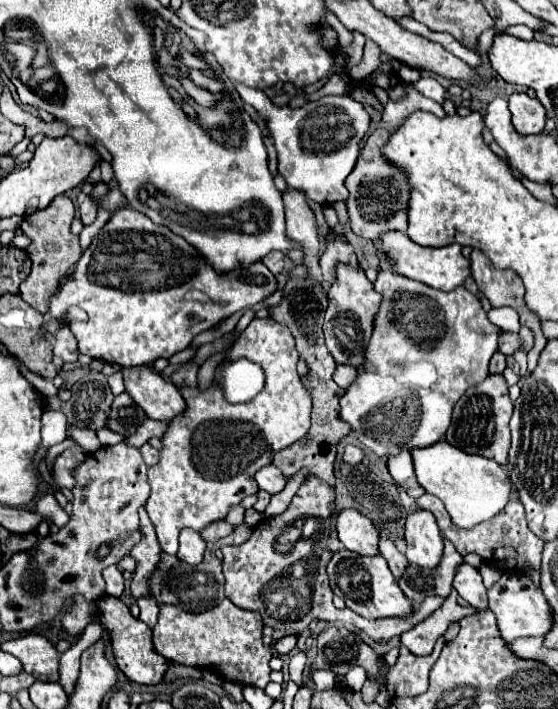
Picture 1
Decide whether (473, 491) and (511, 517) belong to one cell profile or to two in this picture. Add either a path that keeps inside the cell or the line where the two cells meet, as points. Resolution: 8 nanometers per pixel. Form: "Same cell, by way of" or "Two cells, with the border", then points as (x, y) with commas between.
Two cells, with the border (427, 493), (441, 499), (453, 523), (462, 528), (471, 528), (492, 519), (495, 515), (505, 510), (507, 503), (512, 498), (517, 497)

